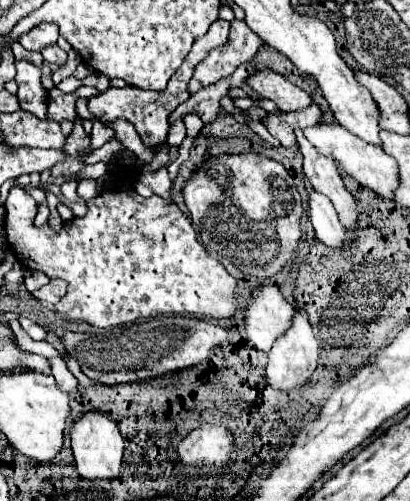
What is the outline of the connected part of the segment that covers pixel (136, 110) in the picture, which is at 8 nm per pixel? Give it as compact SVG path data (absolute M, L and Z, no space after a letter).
M217 19L209 31L203 35L203 37L197 37L195 43L193 43L193 49L189 51L189 55L185 57L183 65L177 69L177 73L171 77L167 89L163 93L155 93L155 91L143 91L143 89L137 89L137 87L123 87L123 89L107 89L105 93L101 93L99 97L91 97L89 99L89 109L93 111L93 115L101 121L101 123L107 123L107 121L115 121L115 119L127 119L131 123L135 123L135 129L143 141L143 145L147 147L159 147L159 145L165 145L165 139L167 139L167 133L169 133L169 117L171 113L189 99L189 81L193 77L193 71L197 67L197 63L215 47L221 47L225 45L229 37L229 21L221 21Z

